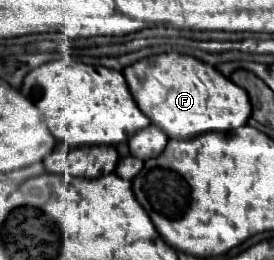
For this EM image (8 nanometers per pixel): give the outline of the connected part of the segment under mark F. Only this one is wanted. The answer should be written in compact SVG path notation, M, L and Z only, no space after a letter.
M179 52L149 56L127 66L123 76L141 112L151 124L165 130L169 138L189 140L203 132L227 132L245 126L251 116L251 102L245 90L225 78L215 66L193 56Z

